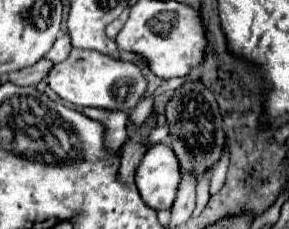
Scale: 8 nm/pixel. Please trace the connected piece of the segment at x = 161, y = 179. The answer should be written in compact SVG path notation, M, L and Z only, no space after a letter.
M167 144L149 146L135 174L135 184L145 204L155 210L169 210L175 202L179 180L181 172L173 150Z

